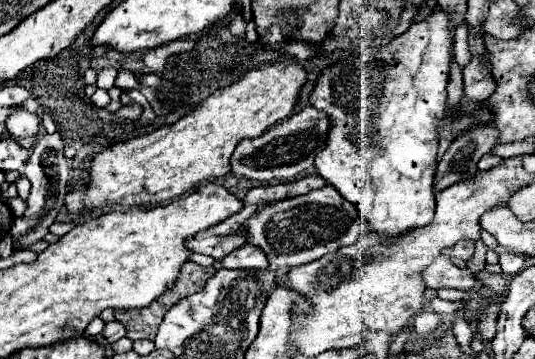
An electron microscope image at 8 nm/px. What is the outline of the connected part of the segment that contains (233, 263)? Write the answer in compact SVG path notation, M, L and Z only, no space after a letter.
M243 244L241 248L233 250L231 254L227 254L223 260L221 260L221 266L223 268L231 268L231 270L237 270L237 268L267 268L269 266L269 260L267 260L267 254L263 254L263 250L259 246L253 246L253 244Z

